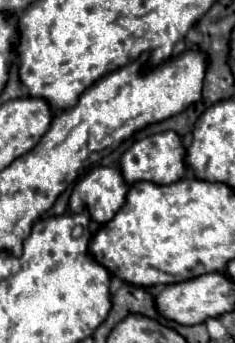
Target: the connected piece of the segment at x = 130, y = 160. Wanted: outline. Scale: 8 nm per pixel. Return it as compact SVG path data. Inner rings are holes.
M163 131L135 141L119 159L119 171L125 183L135 181L151 181L155 185L175 183L185 177L185 147L181 145L181 137L175 131Z

